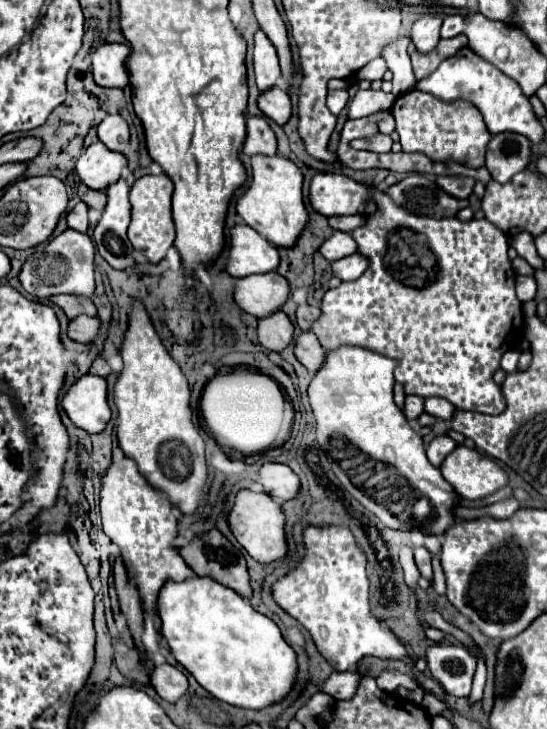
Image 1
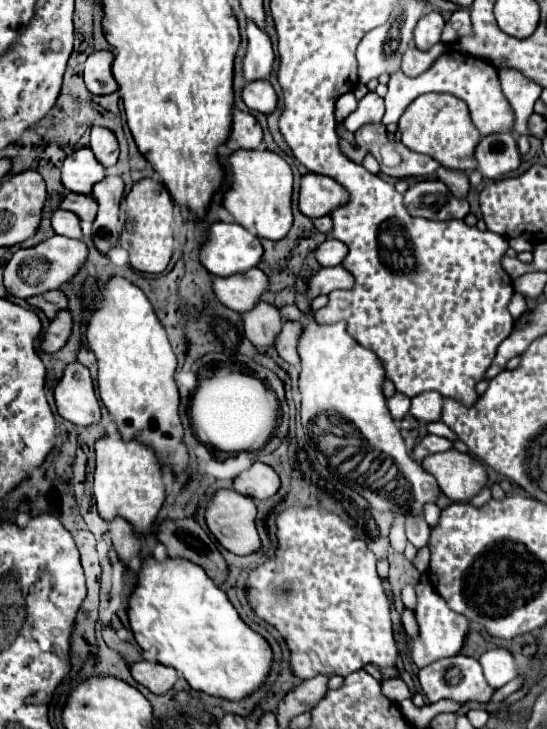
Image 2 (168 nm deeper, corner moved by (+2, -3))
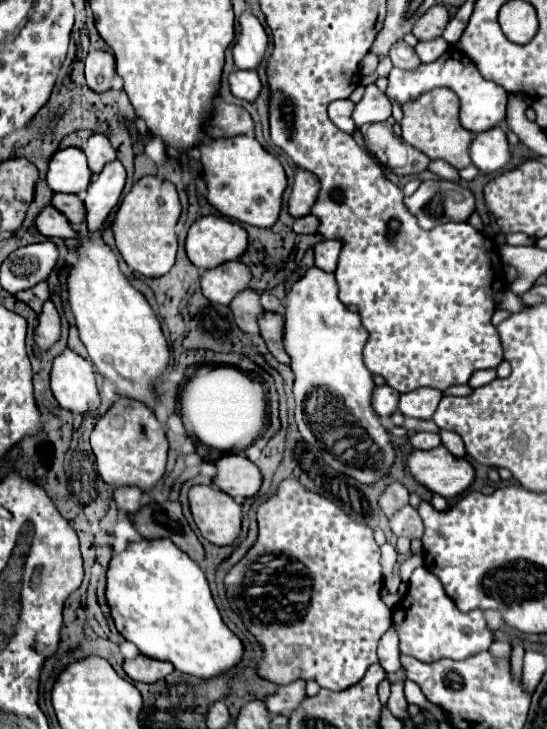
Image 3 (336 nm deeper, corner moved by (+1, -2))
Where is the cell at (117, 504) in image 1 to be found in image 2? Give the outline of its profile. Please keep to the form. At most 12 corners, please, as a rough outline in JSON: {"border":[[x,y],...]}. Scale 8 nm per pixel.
{"border":[[95,441],[95,499],[147,533],[165,499],[151,447]]}

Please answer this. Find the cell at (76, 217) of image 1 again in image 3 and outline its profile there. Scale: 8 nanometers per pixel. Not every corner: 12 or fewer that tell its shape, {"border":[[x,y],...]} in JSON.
{"border":[[54,206],[36,218],[38,230],[48,238],[76,238],[68,218]]}

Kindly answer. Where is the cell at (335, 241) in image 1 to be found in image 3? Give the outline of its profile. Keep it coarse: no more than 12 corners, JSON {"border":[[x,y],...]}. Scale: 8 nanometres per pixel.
{"border":[[324,240],[314,246],[316,266],[334,272],[342,242]]}

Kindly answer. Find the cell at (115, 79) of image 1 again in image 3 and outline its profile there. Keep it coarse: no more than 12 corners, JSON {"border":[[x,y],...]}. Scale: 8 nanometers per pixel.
{"border":[[94,50],[86,56],[86,84],[110,90],[114,56]]}

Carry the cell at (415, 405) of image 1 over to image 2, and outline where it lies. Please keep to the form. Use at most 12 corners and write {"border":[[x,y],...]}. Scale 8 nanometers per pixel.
{"border":[[403,393],[387,399],[389,413],[401,421],[409,413],[411,399]]}

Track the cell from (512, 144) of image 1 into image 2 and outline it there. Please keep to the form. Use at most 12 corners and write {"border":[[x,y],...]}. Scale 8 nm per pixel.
{"border":[[509,131],[481,137],[475,149],[485,179],[521,163]]}

